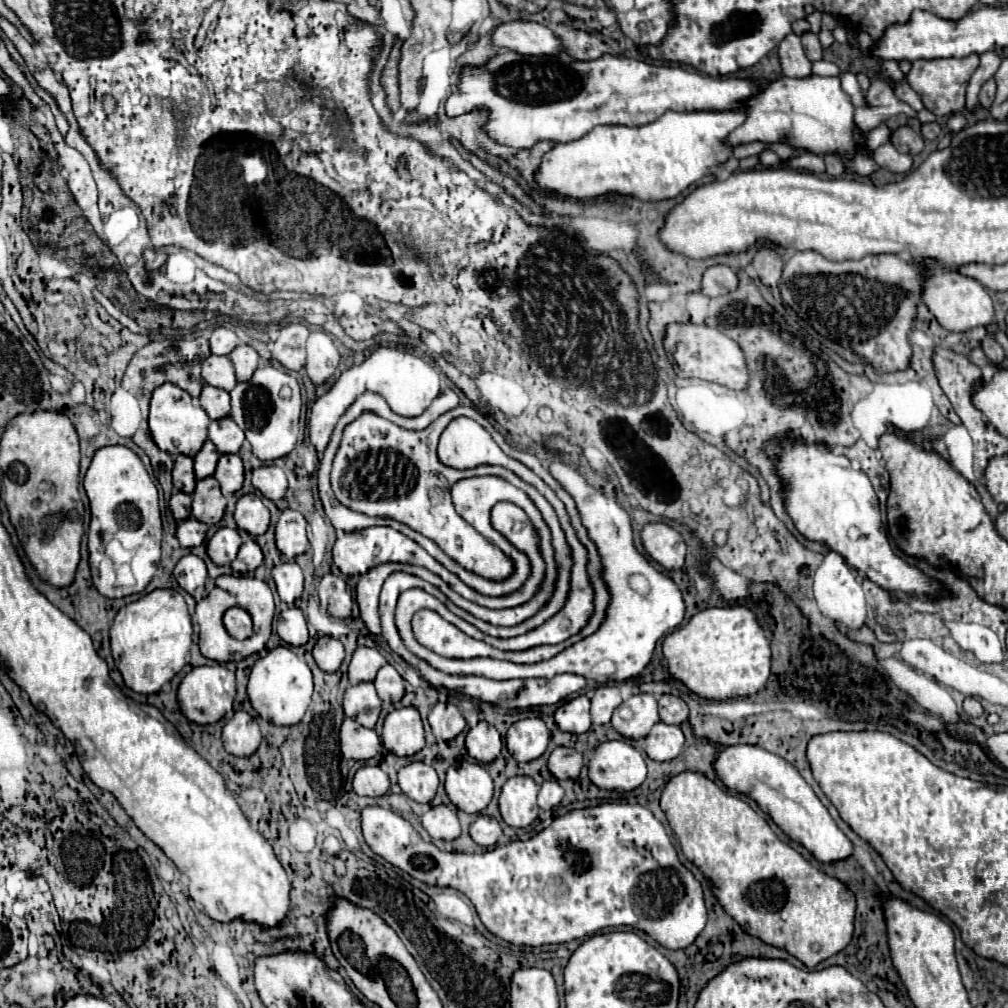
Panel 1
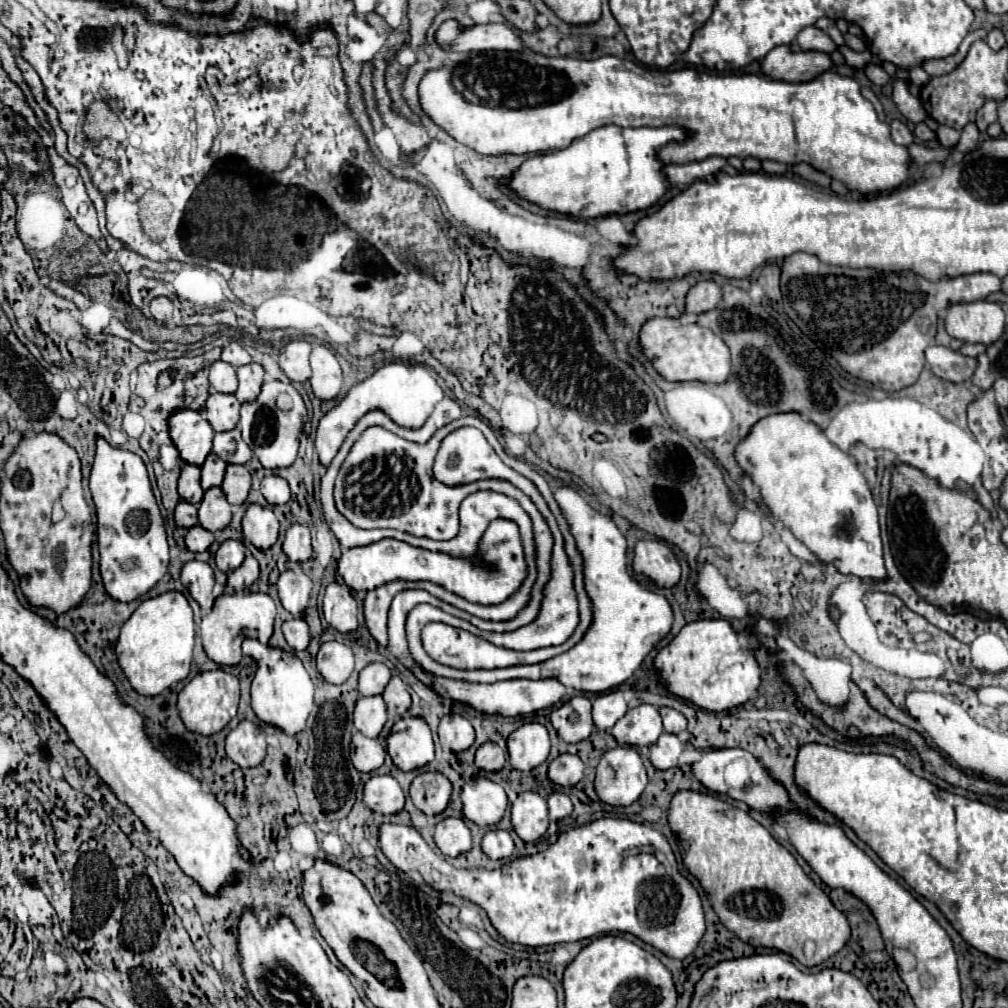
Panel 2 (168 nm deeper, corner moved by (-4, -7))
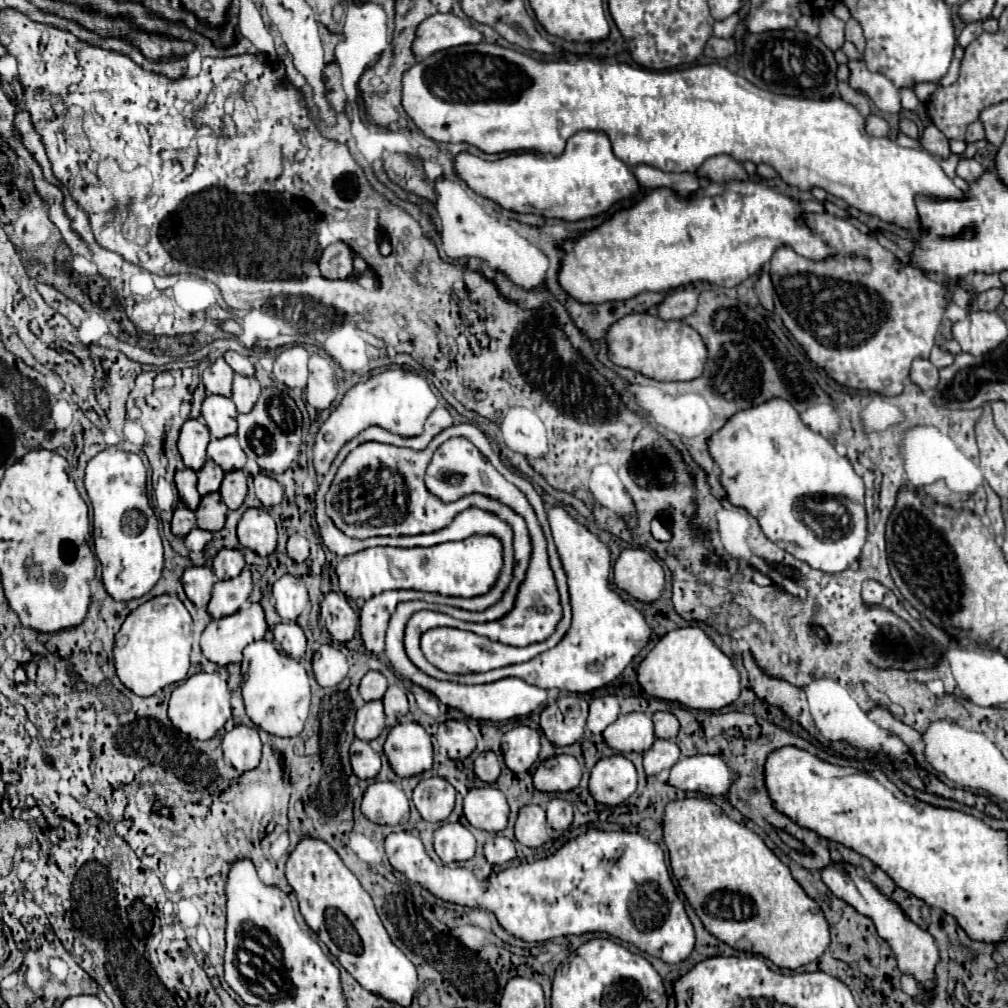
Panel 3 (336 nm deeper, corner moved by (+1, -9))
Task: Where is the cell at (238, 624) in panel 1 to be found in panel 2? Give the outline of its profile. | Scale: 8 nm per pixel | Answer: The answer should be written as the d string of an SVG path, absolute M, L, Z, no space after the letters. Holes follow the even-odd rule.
M245 638L242 643L242 652L257 660L257 672L251 684L251 706L257 718L261 722L277 726L279 730L291 736L301 732L313 710L313 680L303 668L303 662L291 652L287 652L285 656L283 650L263 646L253 638ZM289 656L293 658L289 660Z

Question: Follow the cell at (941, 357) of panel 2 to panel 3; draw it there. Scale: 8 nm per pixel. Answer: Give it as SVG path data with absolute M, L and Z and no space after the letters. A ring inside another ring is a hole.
M914 360L910 366L910 380L922 392L930 392L938 384L938 368L932 366L928 360Z

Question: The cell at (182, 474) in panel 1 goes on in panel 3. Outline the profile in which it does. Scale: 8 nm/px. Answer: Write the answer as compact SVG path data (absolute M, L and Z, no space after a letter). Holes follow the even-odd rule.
M190 468L176 472L176 488L180 498L186 502L190 510L196 510L200 504L200 494L196 490L196 472Z

